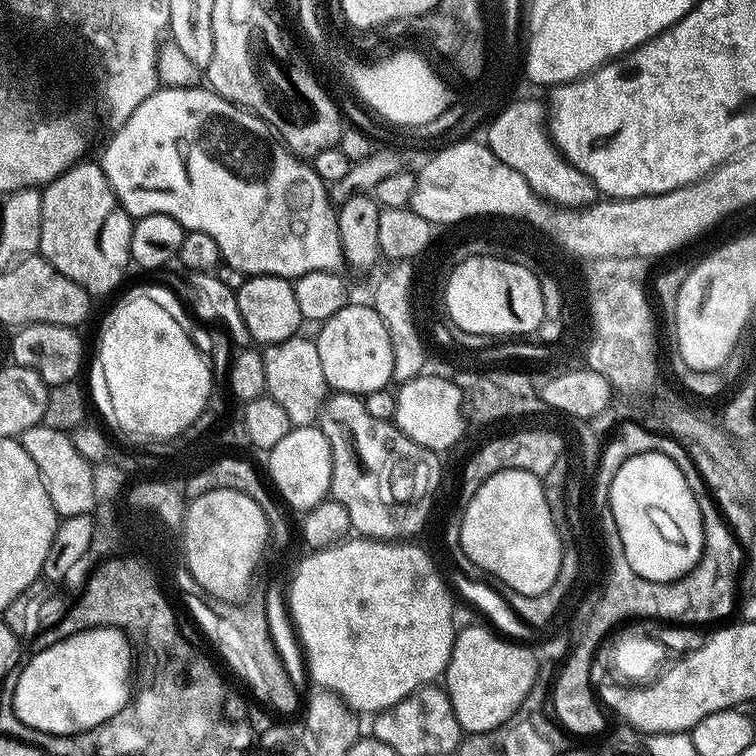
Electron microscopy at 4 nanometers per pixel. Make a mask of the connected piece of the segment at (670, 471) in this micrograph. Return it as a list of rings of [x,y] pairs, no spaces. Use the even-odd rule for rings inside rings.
[[[643,452],[621,462],[618,470],[610,476],[607,510],[613,514],[614,526],[630,570],[650,582],[668,584],[682,580],[704,552],[703,522],[697,493],[690,490],[678,466],[662,453]]]

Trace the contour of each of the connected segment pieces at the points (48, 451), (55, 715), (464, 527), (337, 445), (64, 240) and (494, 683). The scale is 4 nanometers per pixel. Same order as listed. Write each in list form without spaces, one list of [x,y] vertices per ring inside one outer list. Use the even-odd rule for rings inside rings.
[[[43,422],[30,426],[18,438],[20,445],[34,458],[34,466],[38,466],[38,474],[42,474],[42,482],[46,486],[46,494],[50,494],[50,502],[54,502],[57,517],[89,514],[98,503],[94,490],[93,463],[78,452],[71,435],[62,429],[51,429]]]
[[[99,627],[82,630],[70,637],[64,637],[60,642],[54,642],[48,649],[41,652],[32,652],[29,655],[28,664],[25,663],[21,670],[21,677],[18,678],[18,686],[15,687],[14,693],[14,710],[17,716],[21,718],[28,726],[48,732],[48,734],[56,735],[76,735],[80,731],[90,730],[92,727],[105,723],[108,718],[113,718],[114,714],[118,714],[123,707],[126,707],[130,701],[130,692],[128,694],[128,660],[133,659],[133,647],[129,643],[129,639],[124,635],[124,630],[115,627]]]
[[[517,466],[486,478],[486,482],[478,486],[478,490],[469,499],[468,504],[462,508],[459,551],[464,552],[484,574],[493,580],[502,581],[506,586],[510,586],[510,590],[518,590],[518,594],[528,596],[546,594],[558,578],[560,540],[552,524],[550,510],[547,508],[545,489],[541,477],[527,472],[522,466]]]
[[[332,392],[320,407],[318,427],[330,442],[332,455],[331,499],[342,502],[350,513],[352,532],[357,537],[370,540],[394,540],[397,542],[416,538],[424,528],[432,512],[432,499],[436,496],[436,483],[440,480],[437,457],[428,449],[418,446],[397,428],[392,420],[373,418],[366,410],[363,399],[349,392]]]
[[[81,162],[68,168],[58,178],[54,178],[42,188],[42,234],[40,235],[39,255],[66,278],[78,282],[93,298],[108,296],[124,280],[130,269],[130,234],[134,223],[133,217],[118,202],[106,174],[99,163]]]
[[[485,627],[461,628],[455,633],[448,667],[442,677],[454,718],[458,718],[464,734],[492,734],[515,715],[532,694],[536,670],[533,649]]]

